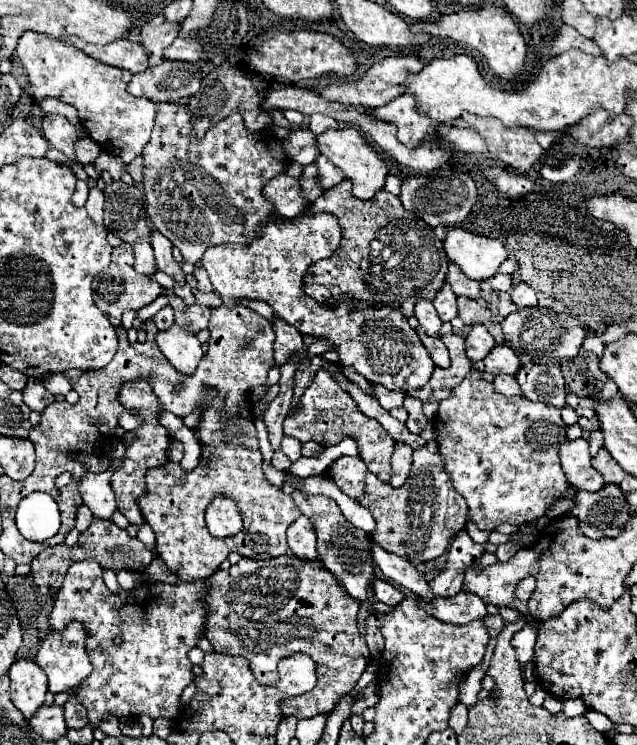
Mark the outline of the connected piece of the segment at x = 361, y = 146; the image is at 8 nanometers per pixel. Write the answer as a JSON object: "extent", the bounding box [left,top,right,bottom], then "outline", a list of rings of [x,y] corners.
{"extent":[317,127,387,199],"outline":[[[345,127],[345,129],[327,129],[325,133],[317,135],[317,145],[319,145],[319,153],[325,155],[337,169],[343,171],[345,179],[349,179],[353,183],[353,193],[359,199],[369,199],[373,197],[379,189],[383,189],[385,185],[385,177],[387,177],[387,167],[383,163],[383,159],[375,153],[375,149],[365,141],[365,137],[361,135],[359,129],[355,127]]]}

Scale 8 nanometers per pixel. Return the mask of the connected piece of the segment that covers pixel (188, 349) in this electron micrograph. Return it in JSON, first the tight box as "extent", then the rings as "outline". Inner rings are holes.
{"extent":[157,325,203,373],"outline":[[[171,325],[167,331],[161,331],[157,335],[157,345],[171,365],[181,373],[193,373],[195,365],[203,357],[199,339],[193,333],[179,329],[179,325]]]}

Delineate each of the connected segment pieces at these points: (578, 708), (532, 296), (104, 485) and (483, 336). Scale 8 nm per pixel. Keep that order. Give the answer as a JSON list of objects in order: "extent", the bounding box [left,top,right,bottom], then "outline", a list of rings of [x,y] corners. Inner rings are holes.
[{"extent":[563,699,587,717],"outline":[[[567,699],[567,701],[563,701],[563,713],[567,717],[585,715],[587,713],[587,705],[583,705],[583,701],[579,701],[579,699]]]},{"extent":[511,283,537,307],"outline":[[[519,283],[513,291],[511,291],[511,299],[517,307],[529,307],[537,303],[537,293],[527,285],[527,283]]]},{"extent":[79,459,117,519],"outline":[[[113,459],[107,471],[103,471],[103,473],[87,473],[79,483],[83,503],[99,519],[111,519],[111,513],[117,511],[115,493],[111,491],[111,481],[109,481],[115,469],[117,469],[117,463]]]},{"extent":[467,325,495,363],"outline":[[[483,325],[471,327],[471,331],[467,335],[467,355],[473,363],[487,357],[489,351],[493,349],[493,345],[495,345],[495,339],[489,335],[489,331]]]}]

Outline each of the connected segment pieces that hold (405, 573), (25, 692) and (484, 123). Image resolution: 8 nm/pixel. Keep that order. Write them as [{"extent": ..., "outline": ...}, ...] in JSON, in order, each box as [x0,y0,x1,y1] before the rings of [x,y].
[{"extent":[371,541,433,599],"outline":[[[371,541],[371,555],[373,555],[373,561],[377,563],[377,567],[381,569],[381,573],[385,575],[385,579],[407,587],[409,591],[413,591],[415,595],[419,595],[423,599],[433,597],[425,577],[407,559],[395,555],[395,553],[387,553],[385,549],[377,549],[377,545],[373,541]]]},{"extent":[9,659,47,719],"outline":[[[15,659],[9,669],[11,701],[29,719],[41,705],[47,693],[47,675],[31,659]]]},{"extent":[461,113,543,171],"outline":[[[463,113],[461,115],[467,127],[481,133],[487,143],[487,149],[493,157],[503,161],[507,167],[517,171],[529,171],[541,157],[543,149],[537,143],[533,131],[525,127],[503,127],[501,121],[491,117],[477,117]]]}]

